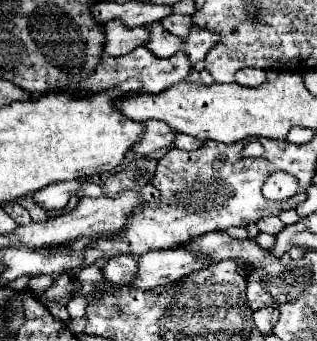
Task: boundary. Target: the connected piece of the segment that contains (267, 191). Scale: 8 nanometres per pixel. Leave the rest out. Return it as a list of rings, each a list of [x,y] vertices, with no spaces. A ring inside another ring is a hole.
[[[272,172],[262,186],[262,194],[268,200],[288,200],[300,194],[298,180],[288,172]]]

